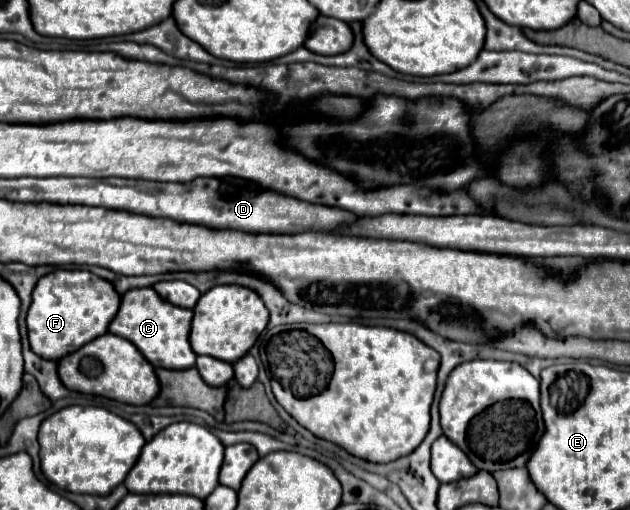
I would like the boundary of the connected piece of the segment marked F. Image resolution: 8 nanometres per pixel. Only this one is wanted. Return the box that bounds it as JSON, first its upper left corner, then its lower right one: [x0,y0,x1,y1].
[26,270,120,360]

